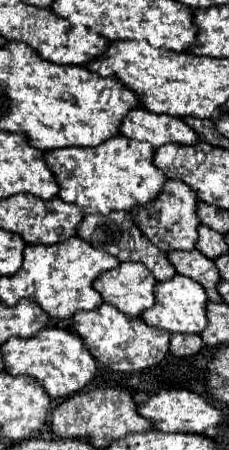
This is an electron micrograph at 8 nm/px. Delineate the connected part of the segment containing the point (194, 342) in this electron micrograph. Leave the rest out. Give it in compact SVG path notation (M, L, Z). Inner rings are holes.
M172 334L170 354L172 356L194 356L204 346L198 334Z

